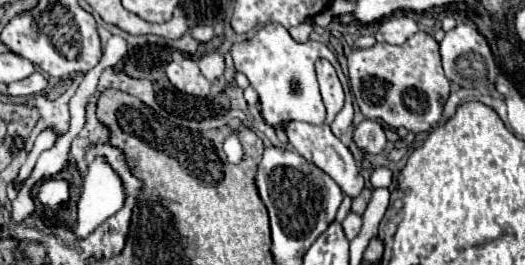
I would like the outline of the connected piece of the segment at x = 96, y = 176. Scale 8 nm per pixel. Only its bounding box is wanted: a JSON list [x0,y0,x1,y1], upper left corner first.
[78,157,124,237]

